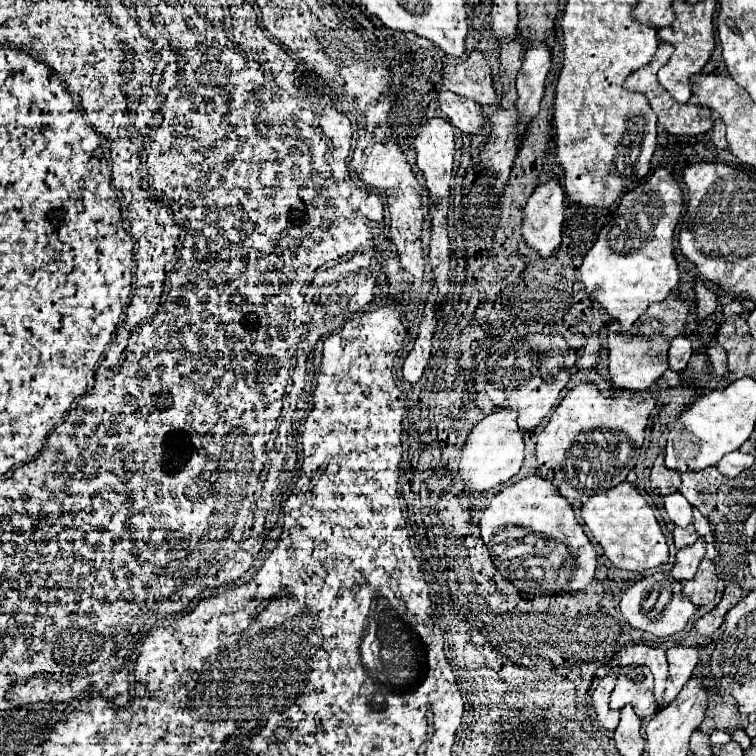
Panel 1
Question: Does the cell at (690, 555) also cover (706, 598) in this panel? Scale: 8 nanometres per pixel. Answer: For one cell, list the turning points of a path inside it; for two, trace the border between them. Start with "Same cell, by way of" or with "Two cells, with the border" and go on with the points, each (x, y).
Two cells, with the border (682, 583), (689, 580), (693, 580), (697, 568), (701, 563), (701, 560), (705, 557)

